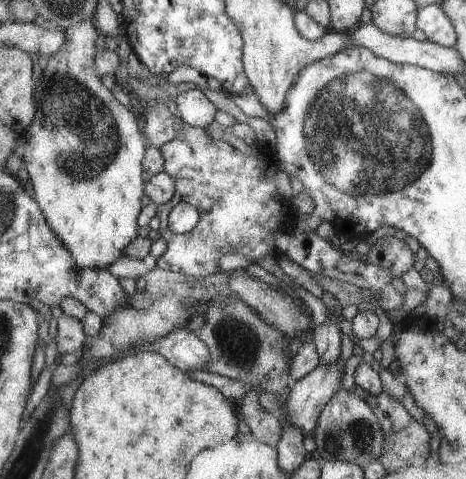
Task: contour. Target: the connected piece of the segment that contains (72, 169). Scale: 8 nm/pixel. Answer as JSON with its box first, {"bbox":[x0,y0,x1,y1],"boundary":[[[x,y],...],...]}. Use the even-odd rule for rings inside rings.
{"bbox":[22,21,147,268],"boundary":[[[84,21],[84,25],[70,25],[66,28],[68,37],[66,43],[62,45],[62,49],[54,55],[50,55],[50,60],[42,75],[40,75],[39,81],[36,83],[39,91],[37,98],[37,110],[36,117],[32,120],[32,123],[27,127],[26,133],[22,136],[24,154],[23,161],[26,163],[26,171],[30,176],[32,183],[29,185],[29,189],[32,191],[33,198],[38,202],[40,209],[43,211],[48,225],[52,227],[52,231],[60,238],[60,241],[64,243],[65,248],[72,253],[74,261],[76,261],[76,268],[107,268],[112,265],[118,257],[124,254],[124,249],[131,241],[134,241],[138,236],[138,216],[140,215],[142,207],[142,197],[145,195],[145,183],[147,177],[145,176],[144,169],[142,167],[145,145],[144,136],[140,133],[140,127],[138,127],[138,118],[136,114],[128,110],[127,107],[120,104],[114,95],[106,86],[102,85],[100,77],[96,77],[94,73],[94,56],[97,53],[94,44],[97,39],[99,31],[94,25],[93,21]]]}

